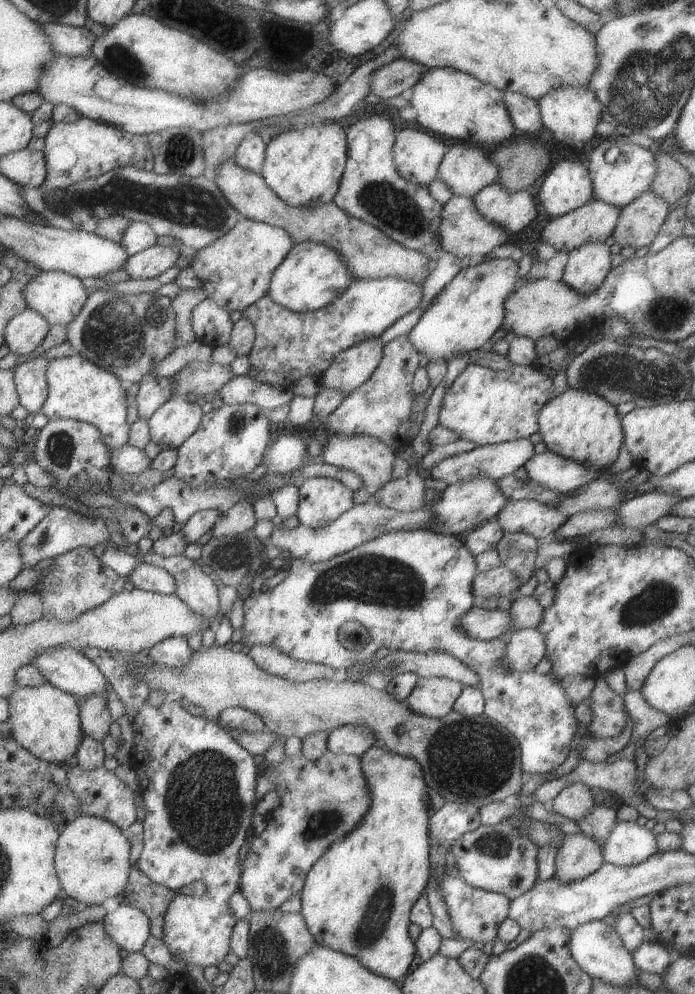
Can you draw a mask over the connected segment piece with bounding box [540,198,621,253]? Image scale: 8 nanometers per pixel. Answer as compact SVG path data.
M593 198L580 208L551 219L540 240L567 253L584 243L604 243L618 224L620 210Z

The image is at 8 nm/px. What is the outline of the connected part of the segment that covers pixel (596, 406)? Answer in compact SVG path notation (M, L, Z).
M570 387L556 395L540 410L538 425L548 450L600 472L611 467L624 445L625 437L617 408L600 394L586 390Z

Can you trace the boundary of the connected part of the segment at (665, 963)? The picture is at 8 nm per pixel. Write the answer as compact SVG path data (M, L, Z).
M646 940L636 951L631 952L636 967L650 974L664 976L674 962L672 952L662 943Z

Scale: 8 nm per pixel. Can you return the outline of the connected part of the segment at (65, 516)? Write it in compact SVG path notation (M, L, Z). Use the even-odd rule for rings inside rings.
M53 506L49 514L19 542L24 568L31 568L41 560L71 552L82 546L93 550L96 546L110 544L117 546L112 542L108 526L102 517L88 518L72 510Z

